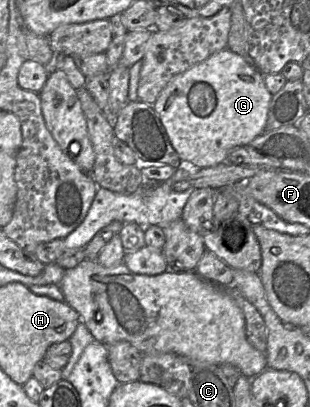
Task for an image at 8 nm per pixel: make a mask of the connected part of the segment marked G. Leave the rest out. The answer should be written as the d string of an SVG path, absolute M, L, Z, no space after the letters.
M228 47L174 76L160 92L153 108L180 159L200 168L214 167L226 162L231 150L247 145L261 135L266 128L273 96L264 77L248 58Z

